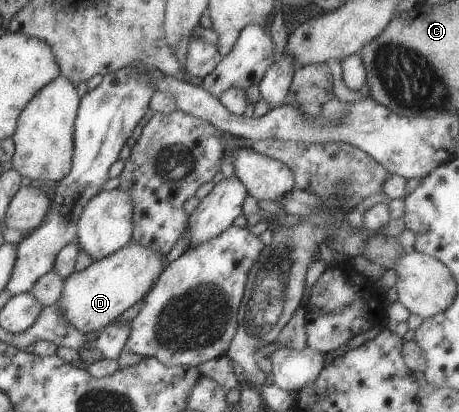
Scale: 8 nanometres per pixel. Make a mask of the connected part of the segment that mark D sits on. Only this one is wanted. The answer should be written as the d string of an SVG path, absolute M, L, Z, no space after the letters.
M131 241L117 252L94 260L82 271L74 271L63 283L62 293L56 302L64 319L70 322L82 335L98 330L114 322L150 291L150 286L162 273L165 255L149 247Z

